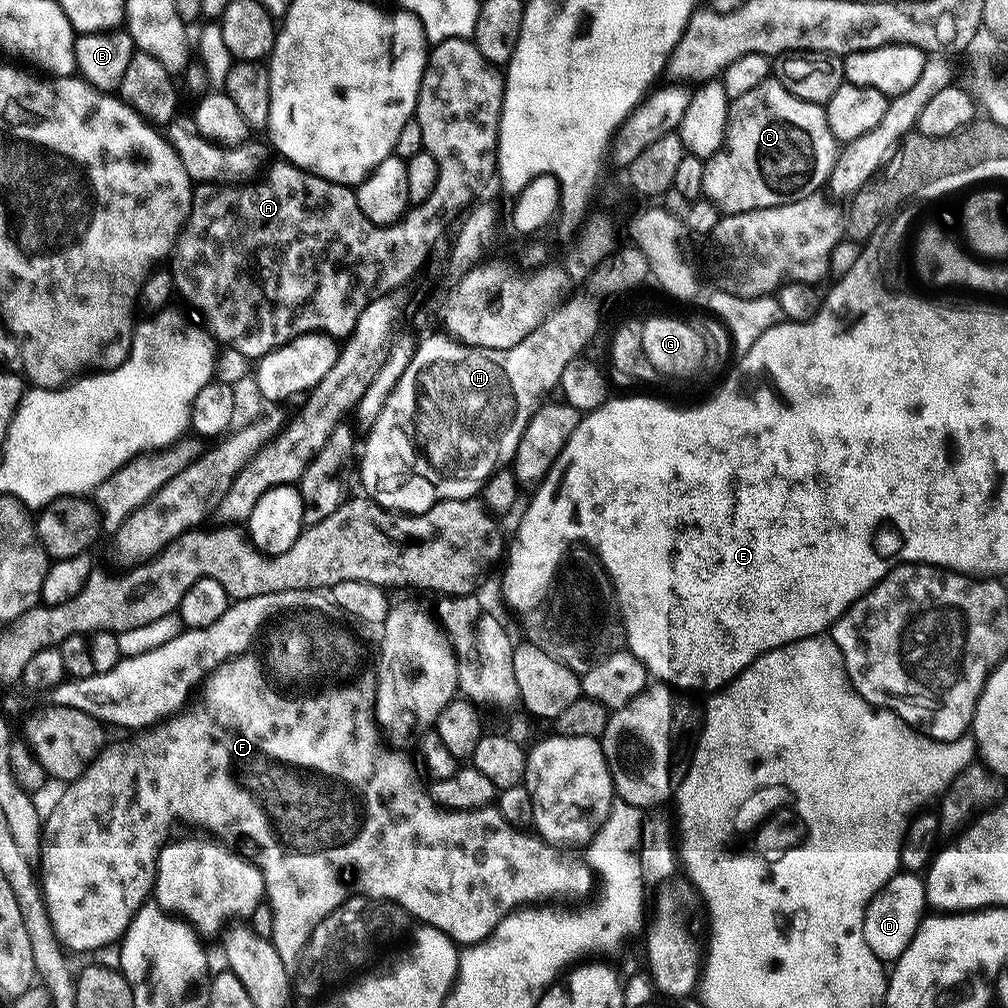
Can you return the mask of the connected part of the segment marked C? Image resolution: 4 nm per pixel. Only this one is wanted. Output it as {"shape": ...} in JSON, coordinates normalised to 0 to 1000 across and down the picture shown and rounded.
{"shape":[[[763,77],[752,81],[746,89],[740,89],[740,93],[729,96],[723,102],[718,143],[701,156],[698,164],[697,193],[718,212],[792,200],[792,196],[813,190],[822,182],[830,150],[831,140],[827,133],[823,133],[816,106],[788,97],[780,85]]]}

